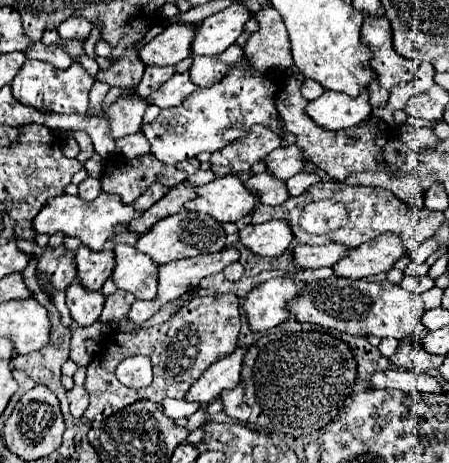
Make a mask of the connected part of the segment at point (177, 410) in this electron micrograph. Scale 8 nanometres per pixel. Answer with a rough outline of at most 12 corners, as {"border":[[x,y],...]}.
{"border":[[182,399],[162,401],[166,417],[188,417],[200,405]]}

